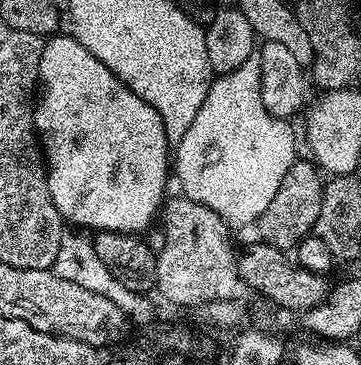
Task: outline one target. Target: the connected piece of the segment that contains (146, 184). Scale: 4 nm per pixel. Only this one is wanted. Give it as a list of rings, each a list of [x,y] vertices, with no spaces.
[[[56,33],[44,42],[43,52],[41,53],[41,65],[39,66],[41,94],[38,96],[35,104],[35,129],[38,142],[41,144],[41,154],[46,162],[49,193],[53,199],[53,204],[56,205],[68,224],[76,223],[79,226],[76,228],[79,229],[91,227],[90,230],[92,232],[143,233],[143,230],[154,219],[156,222],[157,216],[160,214],[161,208],[165,203],[165,196],[168,194],[168,192],[166,193],[167,171],[169,175],[173,167],[173,151],[167,142],[163,119],[157,113],[157,109],[153,109],[153,105],[141,101],[141,97],[137,97],[137,93],[133,93],[133,89],[129,89],[124,85],[104,63],[97,61],[97,57],[93,57],[93,53],[89,53],[89,49],[85,49],[85,45],[81,45],[81,41],[77,41],[74,34],[63,34]]]

